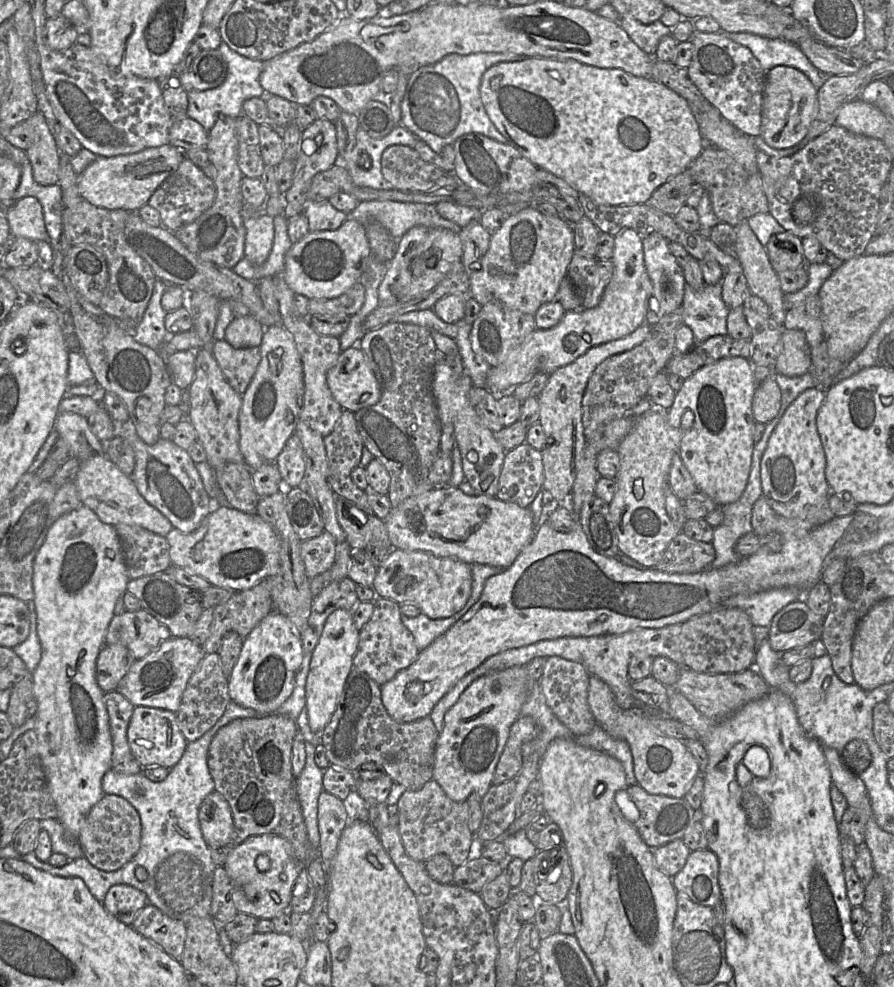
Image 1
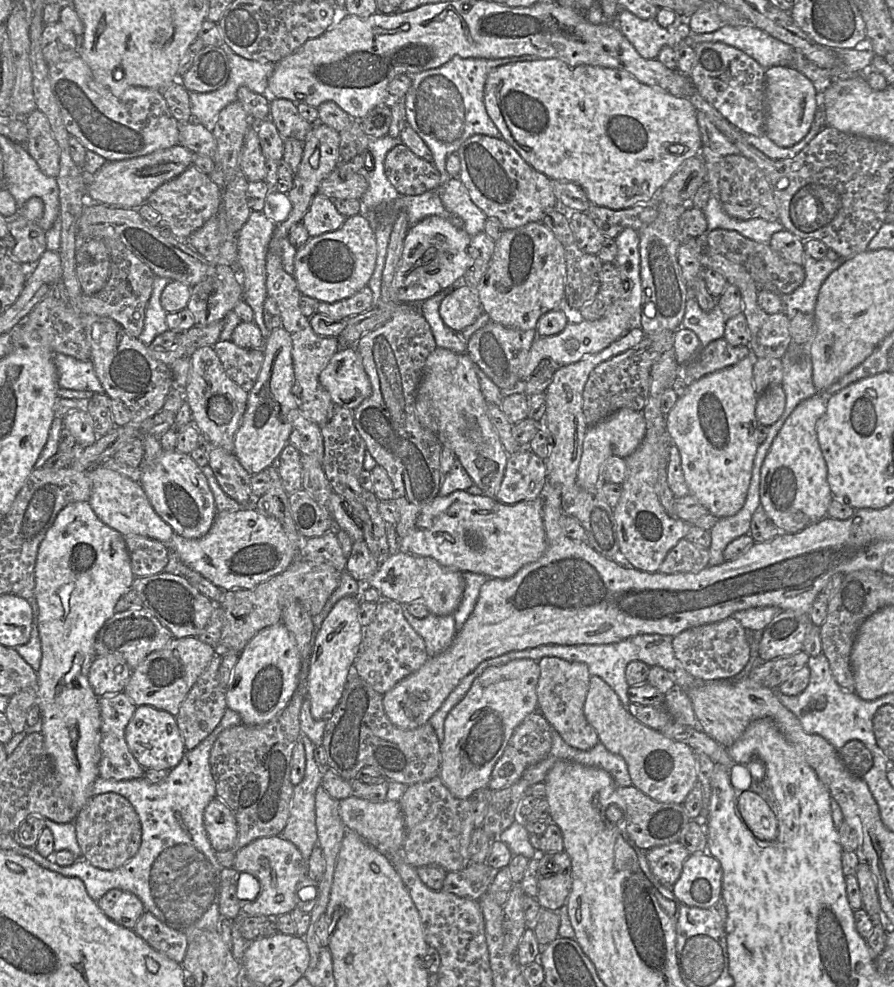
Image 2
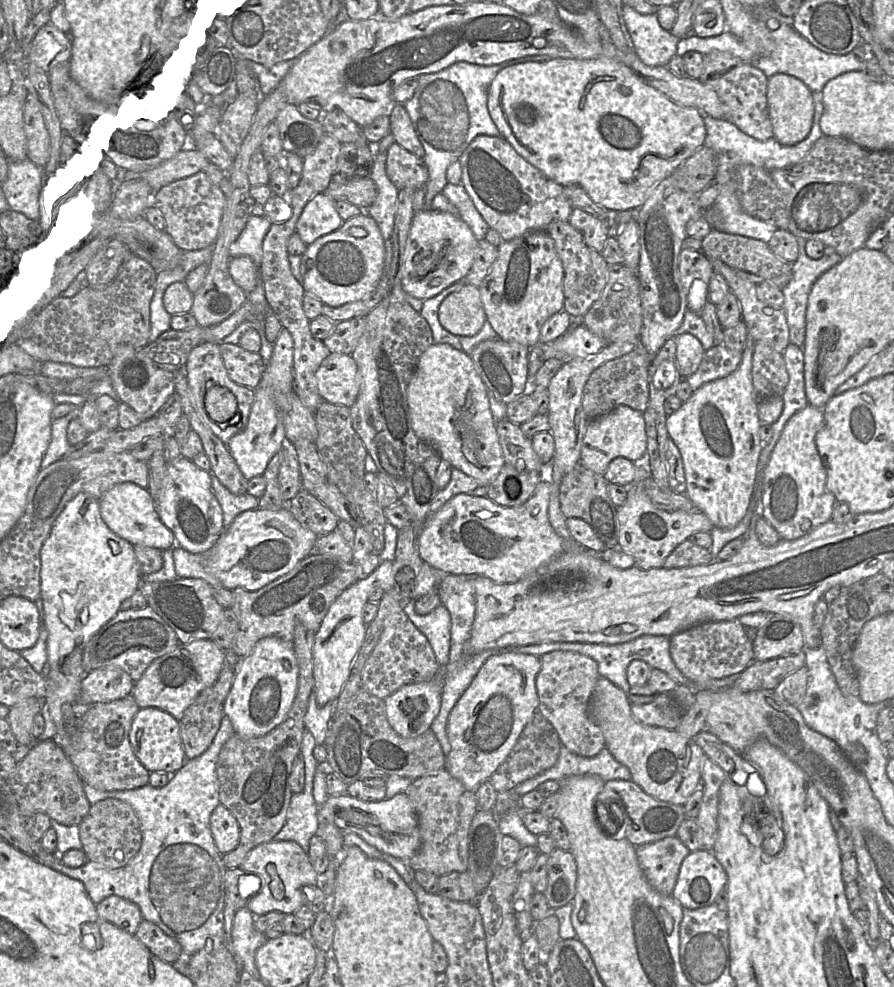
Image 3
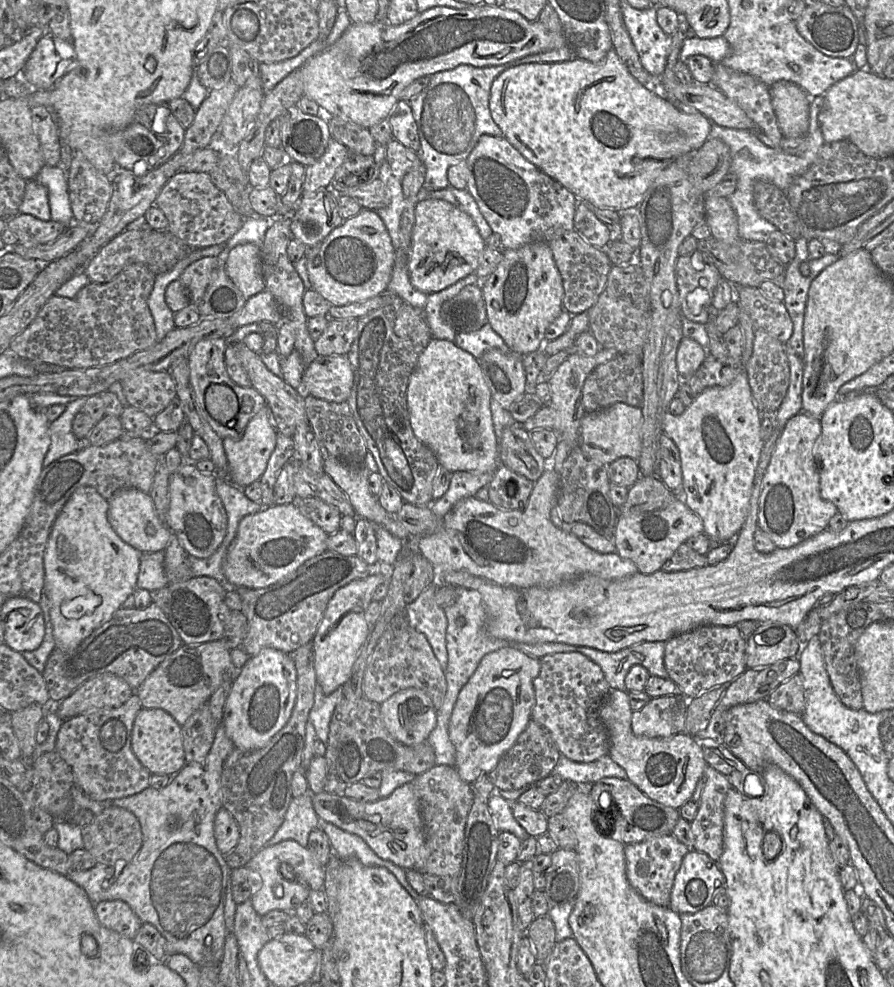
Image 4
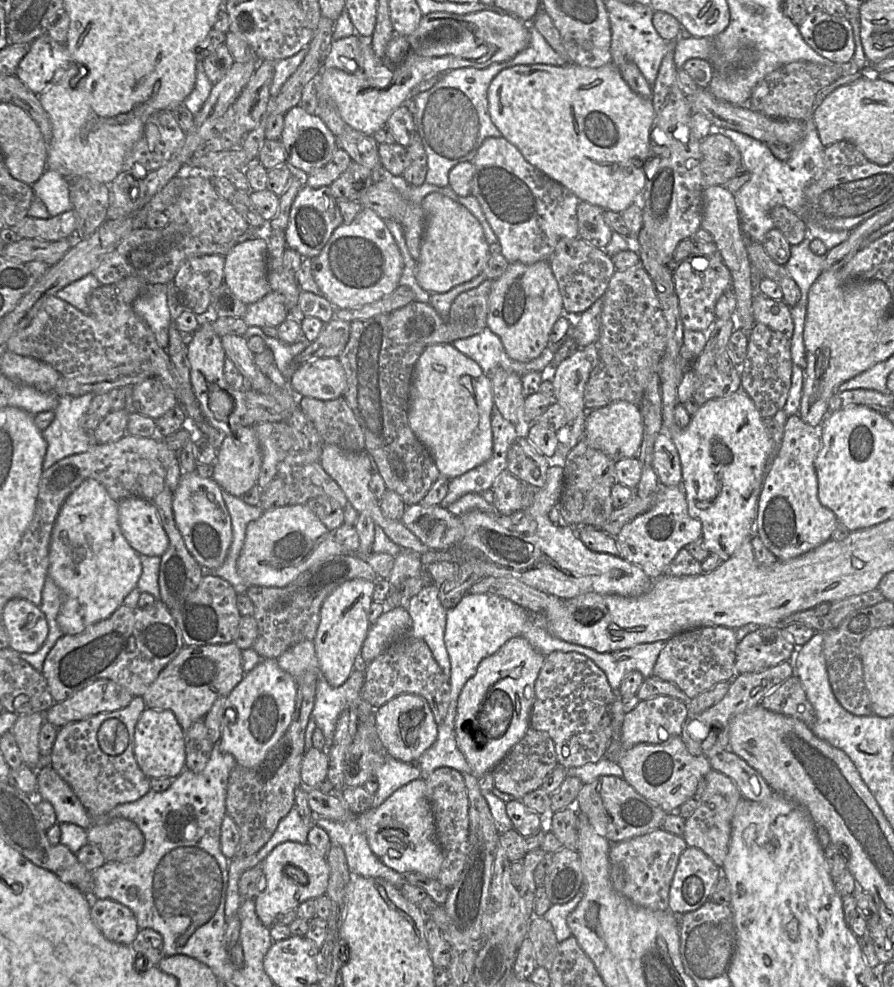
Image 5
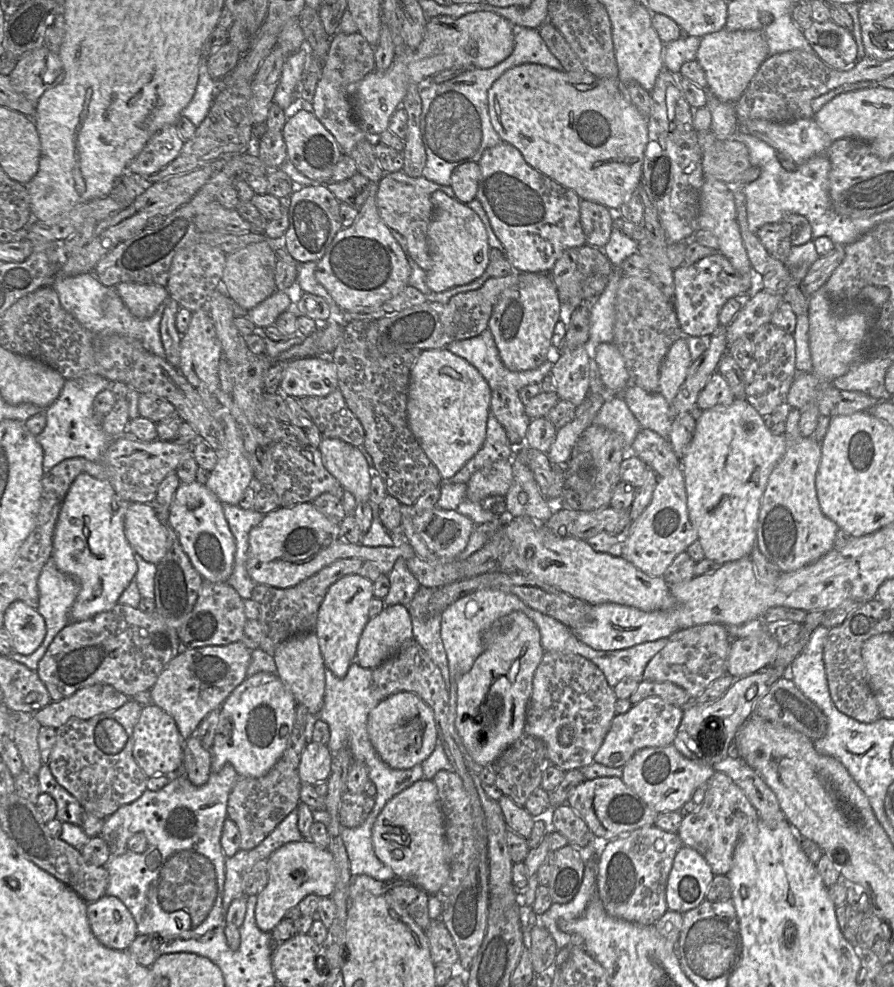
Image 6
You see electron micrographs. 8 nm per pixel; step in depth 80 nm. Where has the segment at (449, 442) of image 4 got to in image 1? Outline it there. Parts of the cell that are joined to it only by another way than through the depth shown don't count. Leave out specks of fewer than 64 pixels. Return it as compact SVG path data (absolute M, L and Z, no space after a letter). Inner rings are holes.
M440 359L434 366L432 392L441 424L454 426L455 445L460 450L465 480L477 491L478 495L495 497L499 489L500 475L506 451L498 443L494 433L487 428L469 400L469 390L473 384L467 373L455 377L452 368Z

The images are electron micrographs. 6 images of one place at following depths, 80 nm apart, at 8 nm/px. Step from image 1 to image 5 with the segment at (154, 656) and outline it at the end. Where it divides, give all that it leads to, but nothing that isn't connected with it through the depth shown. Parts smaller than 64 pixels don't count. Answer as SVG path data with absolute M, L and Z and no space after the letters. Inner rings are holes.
M233 642L184 646L141 696L147 708L169 710L183 732L204 716L220 696L228 696L244 677L242 652Z

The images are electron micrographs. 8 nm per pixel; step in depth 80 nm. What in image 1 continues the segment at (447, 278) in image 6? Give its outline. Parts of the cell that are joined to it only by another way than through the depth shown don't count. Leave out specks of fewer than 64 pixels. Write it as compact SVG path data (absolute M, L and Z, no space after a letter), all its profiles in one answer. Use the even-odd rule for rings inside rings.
M414 226L398 241L394 257L388 263L387 273L379 289L379 305L390 306L407 302L431 291L449 273L453 265L462 261L460 236L446 228Z

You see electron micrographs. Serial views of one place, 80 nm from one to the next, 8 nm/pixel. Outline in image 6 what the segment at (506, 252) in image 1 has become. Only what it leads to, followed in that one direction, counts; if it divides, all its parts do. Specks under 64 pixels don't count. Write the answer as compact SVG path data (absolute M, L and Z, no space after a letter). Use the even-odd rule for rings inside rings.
M520 272L518 282L499 296L488 322L505 367L510 371L526 371L544 363L552 347L554 327L564 315L565 308L550 273Z

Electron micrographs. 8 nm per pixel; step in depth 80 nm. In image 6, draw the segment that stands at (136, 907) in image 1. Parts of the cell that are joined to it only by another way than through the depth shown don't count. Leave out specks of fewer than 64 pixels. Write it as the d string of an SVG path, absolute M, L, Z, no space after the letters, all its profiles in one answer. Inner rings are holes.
M104 895L87 903L86 912L91 931L101 944L114 950L128 950L138 934L136 922L117 897Z

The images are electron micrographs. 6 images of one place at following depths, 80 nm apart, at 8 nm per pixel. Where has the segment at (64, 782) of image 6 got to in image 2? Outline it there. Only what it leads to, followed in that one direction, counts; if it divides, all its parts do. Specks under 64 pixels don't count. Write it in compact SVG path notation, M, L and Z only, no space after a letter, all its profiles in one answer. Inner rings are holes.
M124 691L98 698L101 715L101 759L98 766L99 777L115 781L144 777L146 770L136 761L125 739L125 728L135 712L136 705Z

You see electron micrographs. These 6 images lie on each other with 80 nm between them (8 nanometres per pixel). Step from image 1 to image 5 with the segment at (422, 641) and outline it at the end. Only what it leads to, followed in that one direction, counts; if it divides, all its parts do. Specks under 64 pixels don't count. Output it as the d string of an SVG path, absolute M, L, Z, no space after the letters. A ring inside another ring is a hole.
M431 581L410 598L407 611L411 617L410 635L423 640L431 650L449 683L450 661L444 644L446 609L438 598L438 585Z

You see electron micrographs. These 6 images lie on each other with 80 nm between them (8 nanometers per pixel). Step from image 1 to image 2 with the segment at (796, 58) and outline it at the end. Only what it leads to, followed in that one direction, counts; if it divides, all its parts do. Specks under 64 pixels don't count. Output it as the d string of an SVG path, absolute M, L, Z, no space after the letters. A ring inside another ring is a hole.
M723 25L712 33L691 34L678 40L676 46L678 49L684 46L696 47L702 42L722 42L735 47L752 57L765 69L774 66L792 67L796 55L801 54L792 46L753 25L743 27Z

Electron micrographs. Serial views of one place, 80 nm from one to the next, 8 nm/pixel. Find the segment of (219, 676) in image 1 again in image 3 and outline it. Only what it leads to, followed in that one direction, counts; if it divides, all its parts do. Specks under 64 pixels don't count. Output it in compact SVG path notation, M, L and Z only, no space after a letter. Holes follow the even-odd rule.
M214 685L202 690L179 720L180 736L188 760L204 753L211 745L224 716Z

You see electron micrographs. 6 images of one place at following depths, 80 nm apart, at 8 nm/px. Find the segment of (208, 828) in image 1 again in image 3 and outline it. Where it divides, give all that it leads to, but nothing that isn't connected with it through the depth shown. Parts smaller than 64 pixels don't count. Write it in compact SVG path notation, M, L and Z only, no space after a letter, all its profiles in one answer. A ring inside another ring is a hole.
M222 804L211 813L210 829L217 850L221 855L234 850L240 840L240 827L233 814Z

